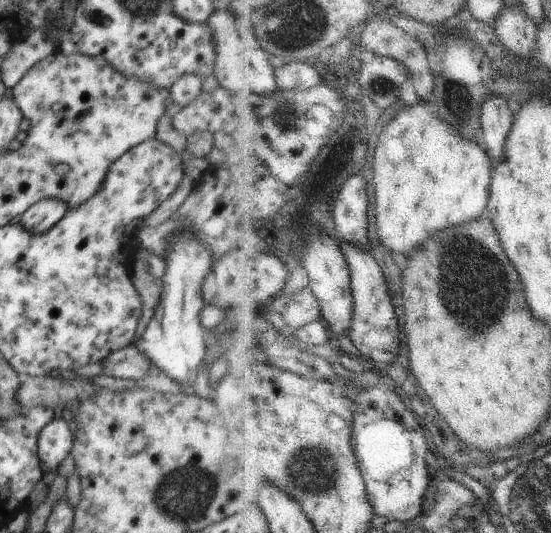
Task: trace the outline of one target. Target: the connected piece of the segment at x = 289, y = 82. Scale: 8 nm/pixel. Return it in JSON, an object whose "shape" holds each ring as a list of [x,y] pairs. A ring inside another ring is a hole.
{"shape":[[[309,61],[278,62],[276,77],[282,90],[312,90],[322,84],[322,74]]]}

